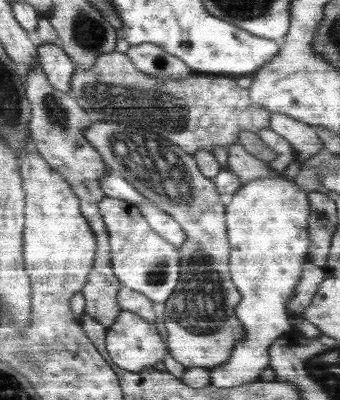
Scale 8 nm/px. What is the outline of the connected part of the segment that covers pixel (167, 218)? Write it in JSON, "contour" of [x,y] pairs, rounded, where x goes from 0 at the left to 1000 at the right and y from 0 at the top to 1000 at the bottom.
{"contour":[[[415,510],[403,518],[415,538],[432,550],[432,558],[462,585],[491,598],[491,605],[509,608],[524,628],[538,615],[544,585],[532,563],[526,563],[494,533],[474,528],[444,510]]]}

